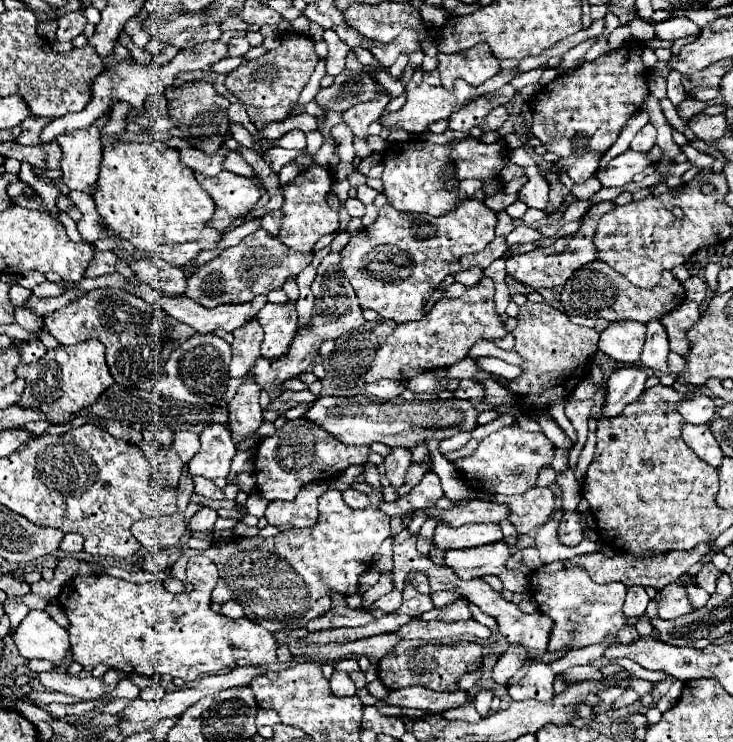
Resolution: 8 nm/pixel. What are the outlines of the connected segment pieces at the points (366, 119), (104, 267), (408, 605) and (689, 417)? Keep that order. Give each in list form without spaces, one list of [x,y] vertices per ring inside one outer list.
[[[384,91],[384,97],[380,101],[368,101],[368,103],[358,103],[352,109],[346,109],[342,113],[342,123],[350,127],[354,137],[368,137],[368,125],[376,119],[380,119],[386,103],[390,101],[390,95]]]
[[[100,251],[94,253],[94,259],[90,261],[88,269],[86,269],[86,277],[100,277],[106,273],[114,273],[114,267],[118,263],[118,257],[112,251]]]
[[[408,579],[405,580],[404,589],[402,591],[402,605],[398,609],[398,613],[404,613],[404,615],[410,615],[410,617],[416,617],[428,609],[432,609],[434,603],[430,599],[430,595],[420,595],[418,591],[414,591],[410,587]]]
[[[692,387],[686,393],[686,399],[678,403],[678,411],[688,423],[708,423],[716,413],[716,405],[710,397]]]

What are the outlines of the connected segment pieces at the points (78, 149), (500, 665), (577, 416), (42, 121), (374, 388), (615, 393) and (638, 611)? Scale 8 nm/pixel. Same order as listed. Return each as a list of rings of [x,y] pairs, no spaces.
[[[112,111],[104,113],[100,121],[94,121],[86,129],[74,129],[60,135],[56,141],[62,147],[62,183],[68,189],[78,189],[88,193],[90,187],[98,181],[100,161],[102,161],[102,143],[100,131],[108,123]]]
[[[510,645],[502,655],[500,659],[496,661],[494,669],[492,669],[492,677],[496,683],[500,685],[506,685],[508,679],[524,665],[524,659],[526,659],[526,649],[520,647],[520,645]]]
[[[592,399],[586,401],[569,401],[566,402],[565,413],[574,429],[577,432],[577,443],[572,447],[569,455],[569,466],[575,470],[577,459],[585,446],[588,436],[588,419],[591,408],[594,405]]]
[[[28,117],[22,121],[22,135],[16,139],[20,145],[40,145],[40,133],[42,129],[52,121],[52,117]]]
[[[388,379],[378,381],[378,383],[374,383],[374,385],[366,385],[366,393],[368,393],[368,395],[374,395],[374,397],[384,399],[384,401],[400,397],[400,393],[402,393],[404,389],[406,389],[404,383],[400,383],[400,381],[388,381]]]
[[[628,365],[618,371],[614,371],[608,379],[608,389],[606,389],[606,403],[604,403],[604,417],[614,417],[620,415],[624,405],[636,401],[644,393],[644,383],[646,383],[646,373],[638,365]]]
[[[640,585],[628,587],[628,599],[624,603],[624,613],[628,617],[638,617],[644,613],[646,603],[648,603],[648,595],[646,595],[644,587],[640,587]]]

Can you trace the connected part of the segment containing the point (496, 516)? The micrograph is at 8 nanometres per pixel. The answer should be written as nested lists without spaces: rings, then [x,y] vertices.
[[[472,499],[470,503],[452,511],[430,511],[430,515],[436,515],[454,527],[460,527],[466,523],[500,523],[510,517],[510,507],[496,501]]]

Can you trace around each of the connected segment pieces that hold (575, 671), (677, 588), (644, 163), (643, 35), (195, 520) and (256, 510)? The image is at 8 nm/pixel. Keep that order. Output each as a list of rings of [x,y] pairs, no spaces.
[[[590,665],[570,667],[566,670],[563,676],[566,680],[574,678],[574,680],[577,681],[583,681],[587,679],[600,680],[604,678],[604,675],[599,670],[596,670]]]
[[[670,583],[658,595],[658,617],[660,619],[676,619],[692,611],[692,605],[686,599],[684,583]]]
[[[624,151],[622,155],[614,157],[608,165],[606,165],[606,171],[598,173],[596,177],[600,179],[600,183],[604,187],[622,187],[626,183],[632,181],[632,177],[636,173],[642,173],[646,171],[650,165],[654,165],[648,157],[648,153],[642,153],[642,151]]]
[[[640,17],[632,19],[632,21],[630,21],[630,27],[632,27],[632,37],[634,37],[634,39],[648,41],[648,39],[654,39],[654,37],[656,37],[656,35],[654,35],[654,27],[652,27],[650,23],[642,21]]]
[[[202,507],[192,519],[190,519],[190,529],[192,531],[212,531],[214,523],[218,519],[218,511],[210,509],[210,507]]]
[[[258,493],[249,495],[245,506],[248,514],[254,515],[258,518],[264,516],[265,510],[269,504],[269,501],[261,497]]]

